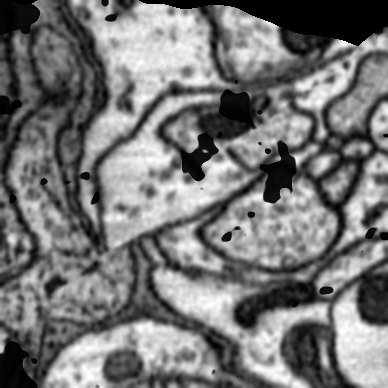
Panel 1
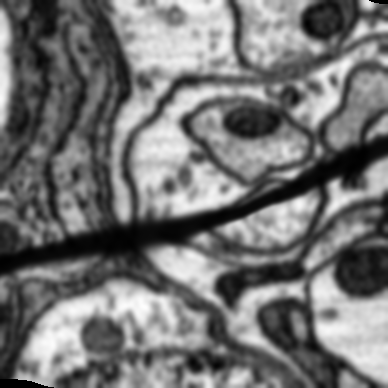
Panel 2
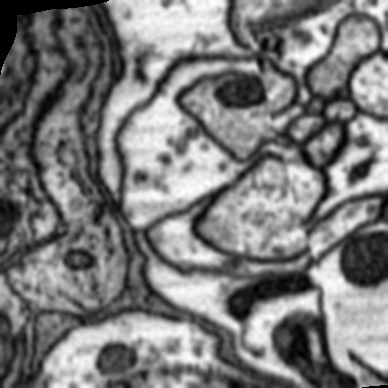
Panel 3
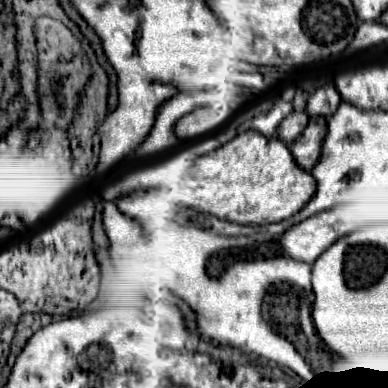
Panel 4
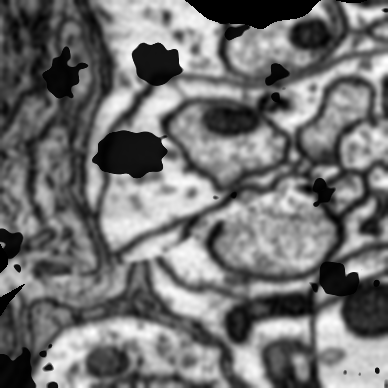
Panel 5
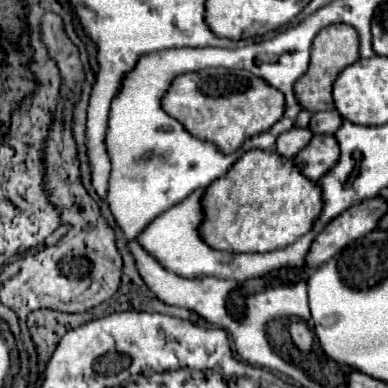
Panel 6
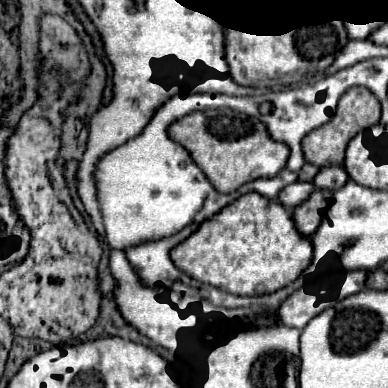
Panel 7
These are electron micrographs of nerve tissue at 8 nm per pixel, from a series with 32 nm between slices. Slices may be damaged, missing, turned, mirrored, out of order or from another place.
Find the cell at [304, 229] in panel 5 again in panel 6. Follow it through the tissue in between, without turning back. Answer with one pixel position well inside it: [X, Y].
[267, 202]

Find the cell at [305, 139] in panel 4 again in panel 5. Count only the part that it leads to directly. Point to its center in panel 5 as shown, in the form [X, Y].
[348, 192]

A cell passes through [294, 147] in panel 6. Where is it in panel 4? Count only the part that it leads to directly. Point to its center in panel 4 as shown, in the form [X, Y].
[290, 130]

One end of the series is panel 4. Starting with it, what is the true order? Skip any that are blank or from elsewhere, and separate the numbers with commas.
4, 7, 1, 3, 2, 5, 6

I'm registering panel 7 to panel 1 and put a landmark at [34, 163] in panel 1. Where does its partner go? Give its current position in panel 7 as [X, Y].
[41, 155]

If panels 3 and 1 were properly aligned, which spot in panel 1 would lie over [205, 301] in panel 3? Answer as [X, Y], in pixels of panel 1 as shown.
[215, 310]

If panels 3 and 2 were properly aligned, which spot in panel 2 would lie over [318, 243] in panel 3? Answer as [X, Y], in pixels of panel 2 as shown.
[313, 257]

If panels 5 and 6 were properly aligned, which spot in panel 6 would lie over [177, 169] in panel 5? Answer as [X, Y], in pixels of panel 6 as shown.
[176, 143]

